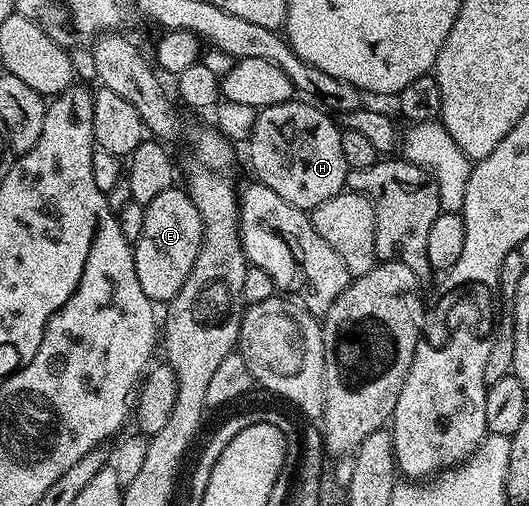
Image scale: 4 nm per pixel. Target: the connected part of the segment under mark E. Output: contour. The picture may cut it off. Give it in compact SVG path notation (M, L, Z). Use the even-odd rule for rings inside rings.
M172 188L155 197L145 208L145 224L141 228L141 236L133 243L137 280L141 280L145 296L149 296L156 304L167 304L177 297L179 289L193 272L202 243L201 212L197 212L197 206L187 195L186 189Z

